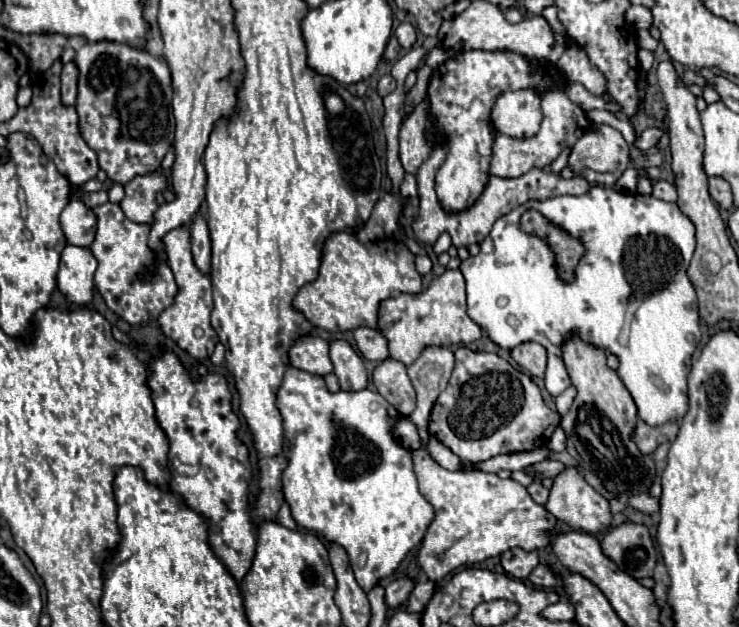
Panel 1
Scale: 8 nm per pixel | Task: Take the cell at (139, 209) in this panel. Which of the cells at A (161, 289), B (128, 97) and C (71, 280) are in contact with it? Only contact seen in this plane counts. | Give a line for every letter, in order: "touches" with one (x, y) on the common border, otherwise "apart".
A: touches (130, 219)
B: touches (140, 175)
C: apart

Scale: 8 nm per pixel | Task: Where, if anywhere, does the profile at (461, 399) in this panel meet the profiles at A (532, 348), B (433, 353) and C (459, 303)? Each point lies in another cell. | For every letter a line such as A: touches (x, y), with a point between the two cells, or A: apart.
A: touches (518, 367)
B: touches (440, 393)
C: touches (462, 345)

